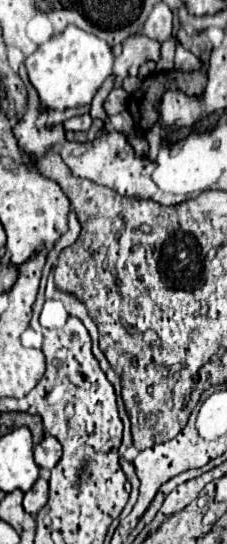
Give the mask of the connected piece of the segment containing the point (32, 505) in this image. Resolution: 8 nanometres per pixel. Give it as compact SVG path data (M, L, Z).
M39 478L39 480L33 484L33 488L31 488L29 492L25 492L25 498L23 498L23 508L25 508L25 512L29 512L29 514L35 516L35 514L45 506L47 494L49 494L49 484L47 484L47 480Z

